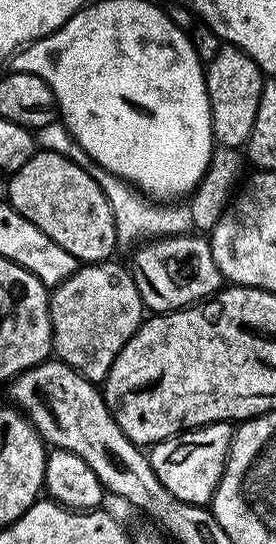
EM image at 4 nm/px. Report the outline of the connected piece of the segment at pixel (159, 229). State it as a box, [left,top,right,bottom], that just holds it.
[34,118,193,246]

